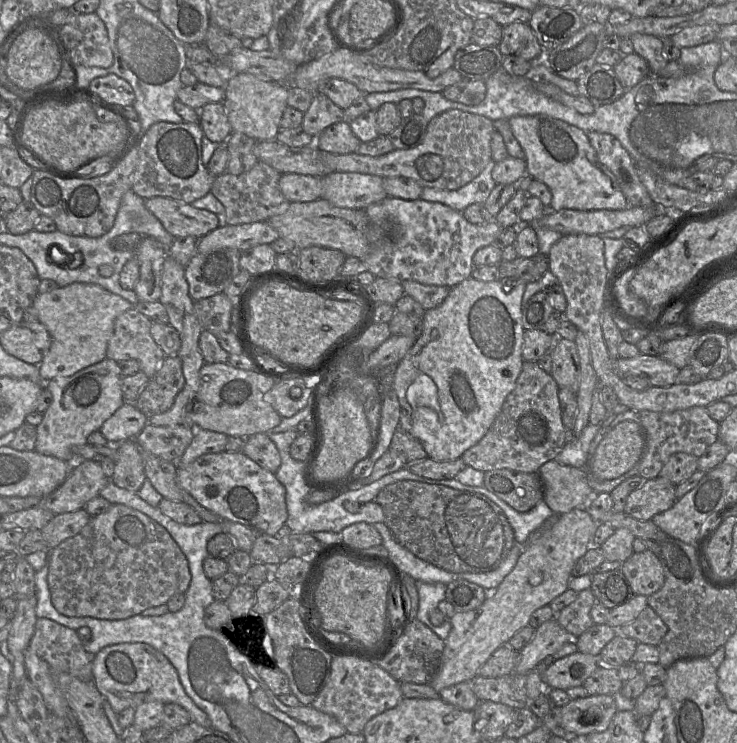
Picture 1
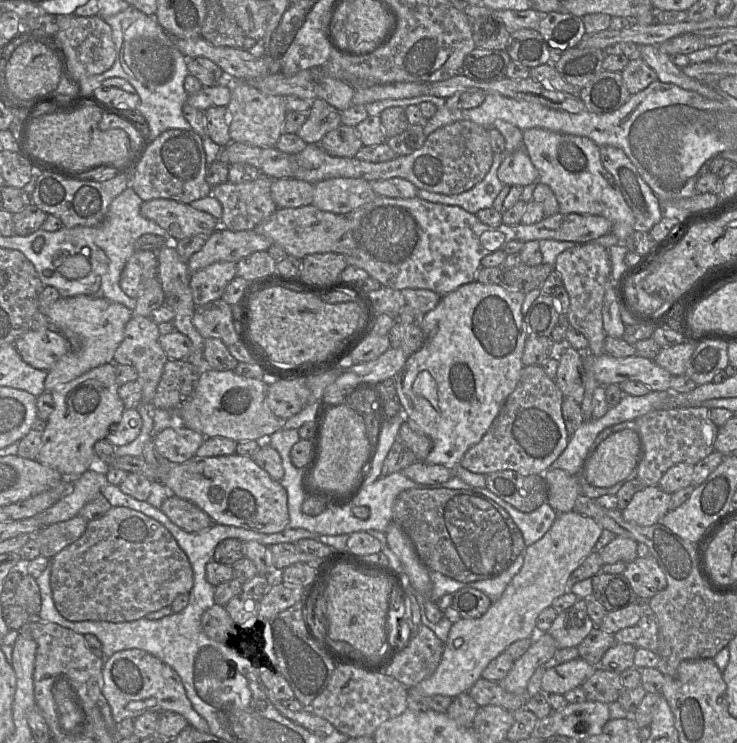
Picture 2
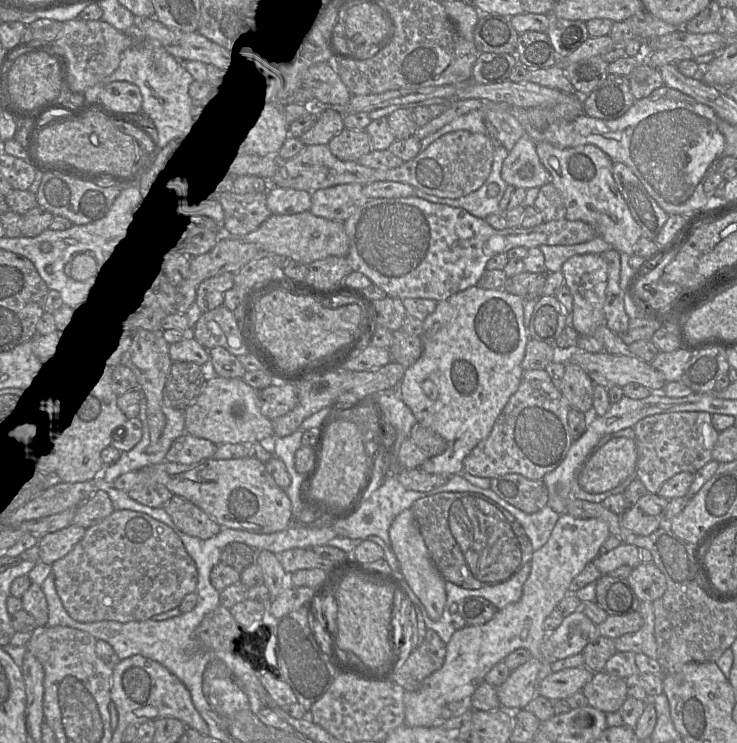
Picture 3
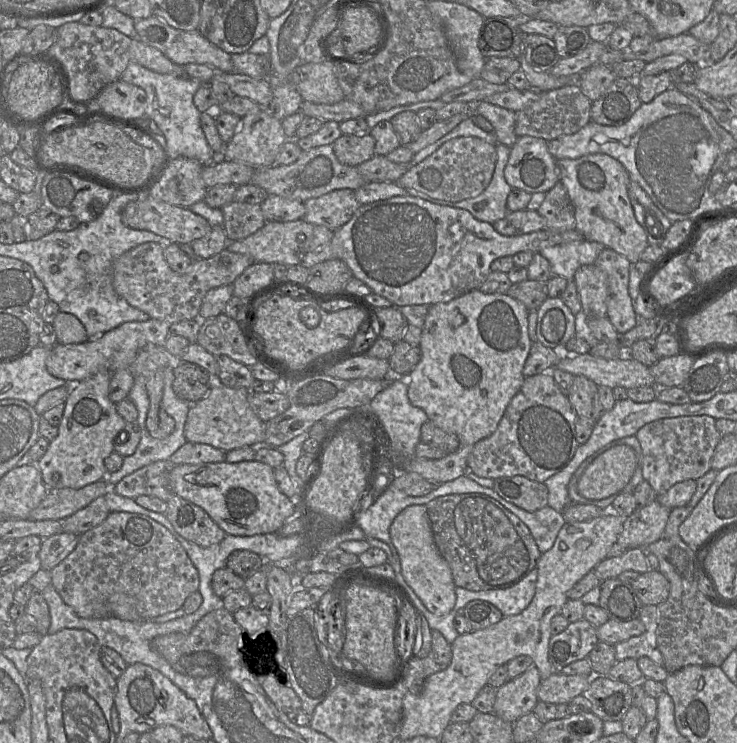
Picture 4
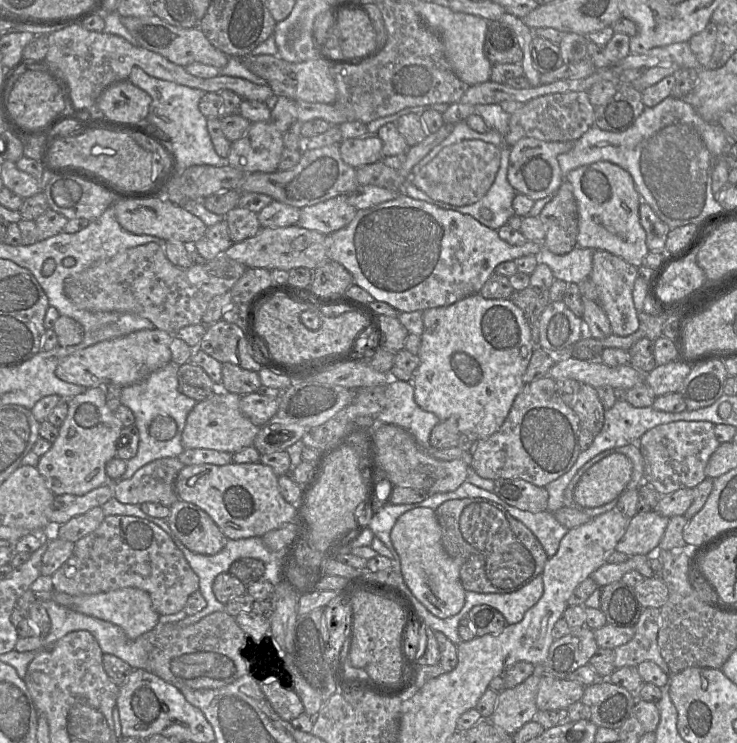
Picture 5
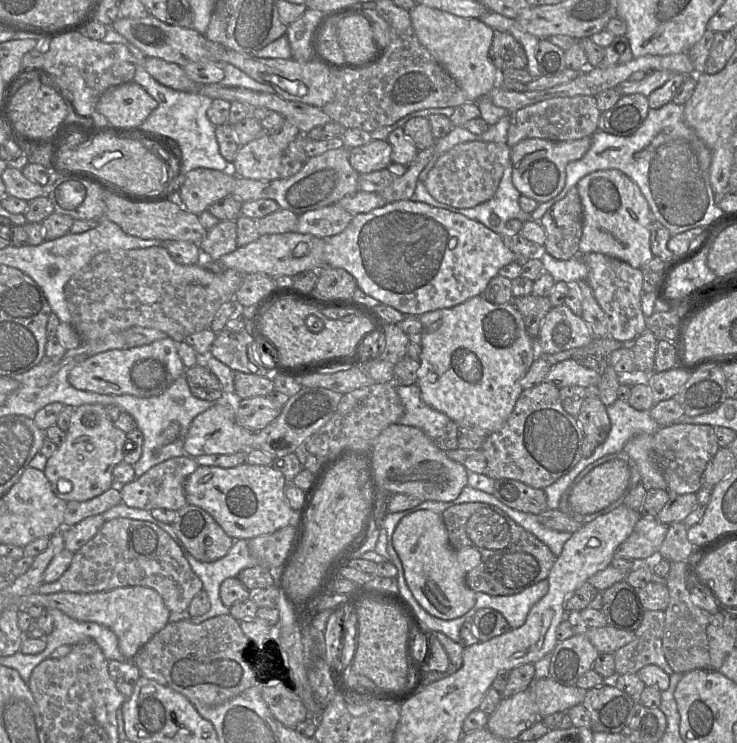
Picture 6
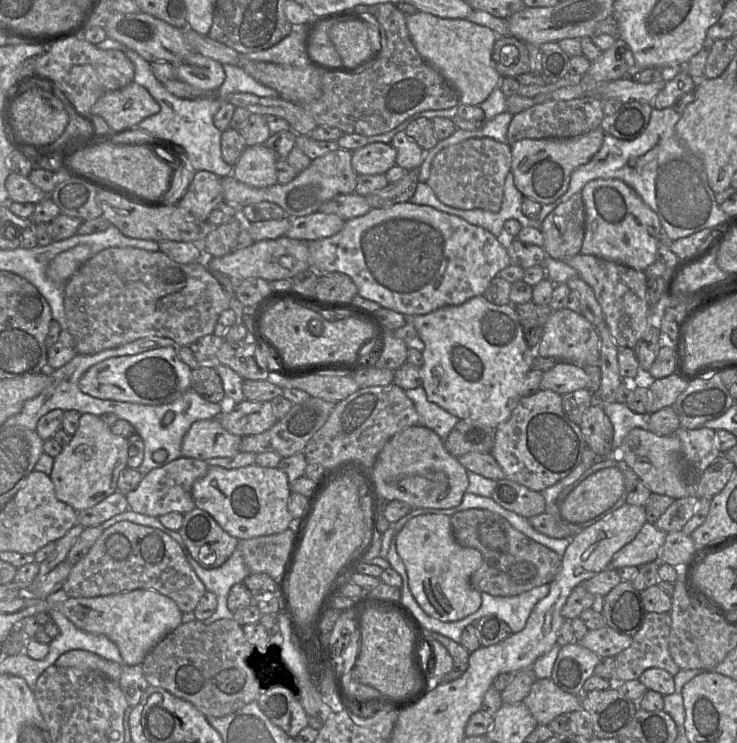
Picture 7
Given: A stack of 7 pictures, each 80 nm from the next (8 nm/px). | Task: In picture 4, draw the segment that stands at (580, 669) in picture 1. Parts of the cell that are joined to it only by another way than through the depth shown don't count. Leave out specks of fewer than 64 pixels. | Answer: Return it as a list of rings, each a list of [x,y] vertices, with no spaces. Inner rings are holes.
[[[553,673],[541,681],[538,700],[553,704],[569,704],[576,696],[582,695],[590,685],[590,677]]]

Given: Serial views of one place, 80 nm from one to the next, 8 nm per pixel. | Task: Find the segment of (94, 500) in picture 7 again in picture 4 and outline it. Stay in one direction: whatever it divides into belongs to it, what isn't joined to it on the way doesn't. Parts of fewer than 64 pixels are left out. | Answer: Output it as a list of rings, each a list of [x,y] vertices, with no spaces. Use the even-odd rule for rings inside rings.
[[[100,371],[86,380],[72,384],[72,389],[64,402],[65,409],[58,426],[58,435],[49,442],[47,451],[39,461],[33,464],[41,472],[48,490],[54,488],[80,489],[103,479],[106,471],[104,460],[114,451],[115,439],[118,443],[118,435],[126,425],[124,418],[117,412],[116,404],[108,396],[111,374],[109,371]]]

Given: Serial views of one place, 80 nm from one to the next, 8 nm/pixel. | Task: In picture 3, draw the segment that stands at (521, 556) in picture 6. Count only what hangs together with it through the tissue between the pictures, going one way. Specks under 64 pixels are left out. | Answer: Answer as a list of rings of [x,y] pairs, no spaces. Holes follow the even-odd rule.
[[[441,492],[418,499],[411,507],[436,568],[445,581],[462,588],[479,589],[508,580],[530,563],[533,546],[522,525],[498,503],[478,492]]]

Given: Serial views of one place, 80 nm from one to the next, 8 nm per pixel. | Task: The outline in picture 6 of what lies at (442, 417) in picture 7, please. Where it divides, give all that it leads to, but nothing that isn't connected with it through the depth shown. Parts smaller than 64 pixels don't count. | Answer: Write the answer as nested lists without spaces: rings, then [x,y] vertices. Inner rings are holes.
[[[417,384],[396,386],[396,392],[404,406],[404,414],[397,424],[419,428],[431,440],[437,440],[451,420],[423,402]]]

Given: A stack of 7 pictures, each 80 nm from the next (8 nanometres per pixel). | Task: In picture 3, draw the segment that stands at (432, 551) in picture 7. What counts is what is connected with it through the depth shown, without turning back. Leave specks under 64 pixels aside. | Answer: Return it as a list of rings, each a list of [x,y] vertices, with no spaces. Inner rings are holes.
[[[406,509],[396,516],[389,528],[389,536],[393,553],[406,582],[425,606],[429,617],[433,621],[440,620],[447,601],[445,580],[431,559],[411,509]]]

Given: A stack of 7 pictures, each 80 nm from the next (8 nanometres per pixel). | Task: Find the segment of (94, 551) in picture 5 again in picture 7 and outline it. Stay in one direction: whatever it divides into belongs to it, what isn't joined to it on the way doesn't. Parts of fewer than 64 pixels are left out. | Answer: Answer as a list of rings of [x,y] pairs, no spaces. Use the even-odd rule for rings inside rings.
[[[119,521],[101,533],[88,553],[72,566],[62,589],[72,598],[150,589],[173,600],[183,613],[193,612],[206,591],[174,539],[156,528],[129,521]]]

